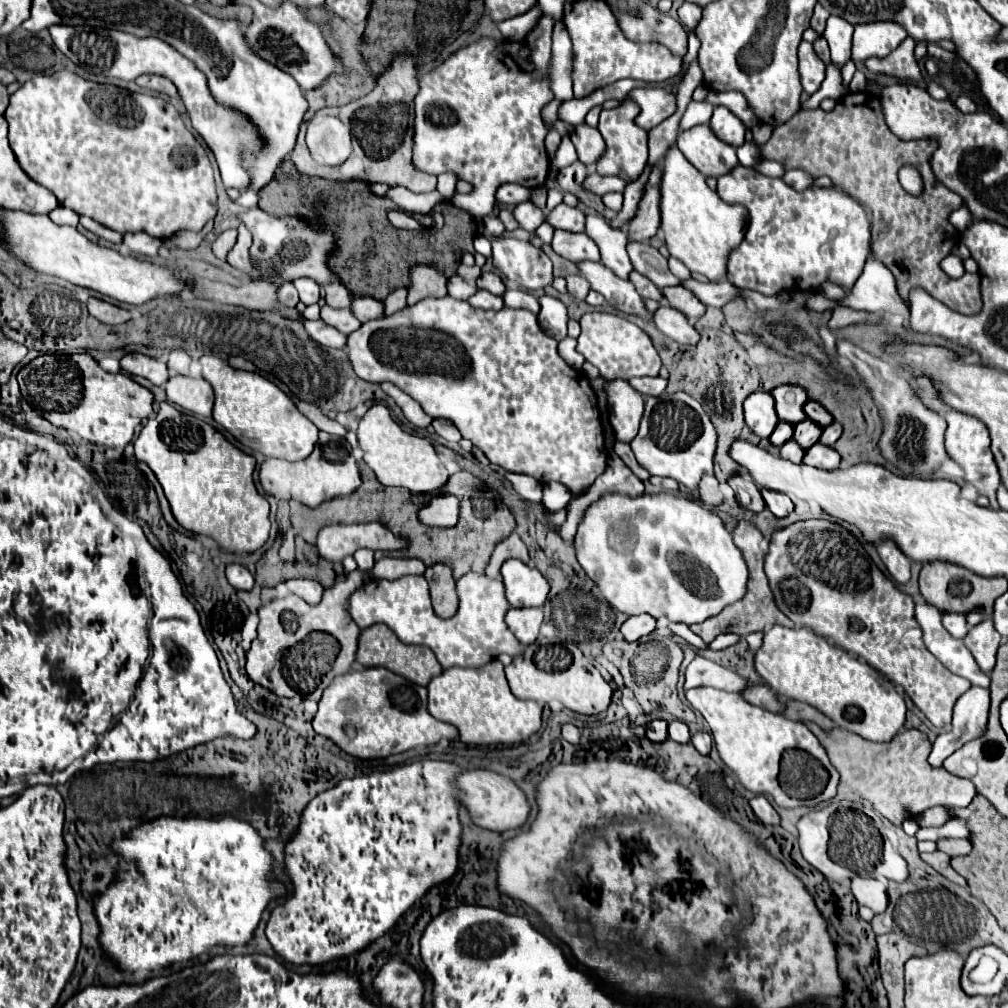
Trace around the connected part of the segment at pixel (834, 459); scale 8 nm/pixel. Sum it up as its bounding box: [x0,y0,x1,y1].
[803,444,839,470]

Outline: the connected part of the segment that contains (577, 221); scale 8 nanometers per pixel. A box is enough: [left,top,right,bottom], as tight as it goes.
[547,204,585,232]

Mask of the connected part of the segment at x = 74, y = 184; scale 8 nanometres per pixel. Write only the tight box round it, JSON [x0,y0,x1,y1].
[5,70,217,238]

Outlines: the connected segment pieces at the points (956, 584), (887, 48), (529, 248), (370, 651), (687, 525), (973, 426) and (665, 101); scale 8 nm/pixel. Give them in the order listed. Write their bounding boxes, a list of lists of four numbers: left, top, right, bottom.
[[919,562,1007,616],[853,22,907,62],[491,236,553,290],[357,624,443,686],[575,494,749,626],[943,410,1001,510],[629,88,677,130]]

